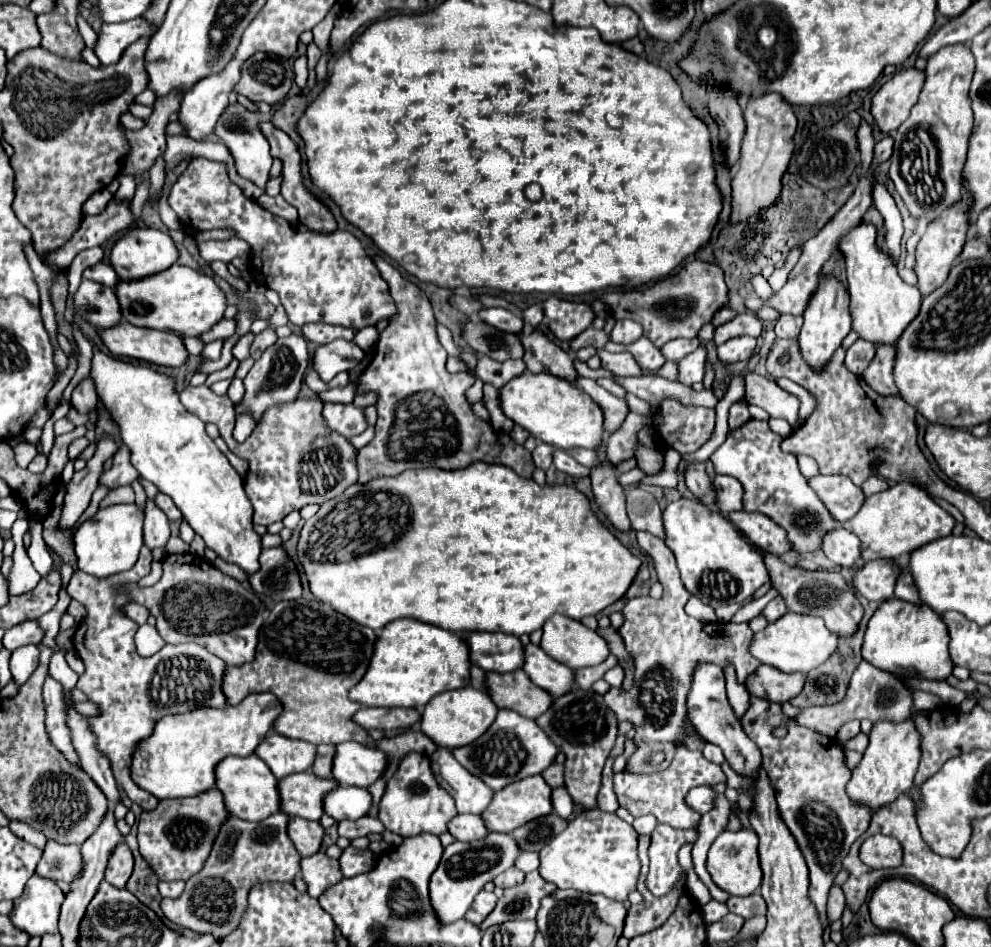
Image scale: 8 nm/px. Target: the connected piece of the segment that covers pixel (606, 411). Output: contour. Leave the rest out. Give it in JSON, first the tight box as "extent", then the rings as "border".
{"extent":[576,378,630,436],"border":[[[590,378],[578,380],[576,386],[580,386],[600,406],[600,410],[604,414],[605,436],[609,436],[615,431],[620,430],[620,426],[624,424],[624,420],[626,420],[626,416],[630,412],[626,400],[612,396],[602,386],[598,386],[596,380],[590,380]]]}

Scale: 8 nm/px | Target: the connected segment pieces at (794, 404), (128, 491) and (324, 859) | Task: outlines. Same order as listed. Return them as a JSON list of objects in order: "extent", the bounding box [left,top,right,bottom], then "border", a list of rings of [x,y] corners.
[{"extent":[746,374,800,431],"border":[[[758,374],[746,376],[746,400],[754,406],[760,406],[770,414],[770,418],[784,418],[794,431],[794,424],[798,424],[798,410],[800,400],[790,392],[782,390],[772,378],[764,378]]]},{"extent":[100,486,134,508],"border":[[[120,486],[120,488],[114,488],[108,492],[108,496],[100,502],[100,508],[104,506],[112,506],[112,504],[118,504],[118,502],[134,502],[134,492],[130,486]]]},{"extent":[302,852,344,898],"border":[[[318,852],[310,858],[302,858],[302,878],[308,884],[308,894],[312,898],[322,896],[326,888],[338,884],[338,880],[340,882],[344,880],[340,862],[326,856],[326,852]]]}]

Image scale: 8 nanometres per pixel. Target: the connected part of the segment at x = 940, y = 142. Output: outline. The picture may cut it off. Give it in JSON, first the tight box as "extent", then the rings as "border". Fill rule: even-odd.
{"extent":[890,44,974,222],"border":[[[966,44],[940,48],[928,58],[926,64],[926,82],[918,104],[912,108],[910,118],[896,130],[894,136],[894,154],[890,158],[890,178],[902,196],[910,214],[920,220],[926,216],[928,222],[946,216],[946,212],[962,200],[962,164],[966,162],[968,136],[972,132],[972,108],[970,108],[970,82],[974,74],[974,56]]]}

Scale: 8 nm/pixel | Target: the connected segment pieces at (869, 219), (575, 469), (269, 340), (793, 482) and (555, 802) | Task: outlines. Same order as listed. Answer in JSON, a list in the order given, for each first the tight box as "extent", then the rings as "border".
[{"extent":[862,206,886,246],"border":[[[874,206],[868,208],[868,212],[862,218],[862,224],[874,224],[878,228],[878,246],[882,246],[884,244],[884,234],[886,234],[886,230],[884,230],[884,218],[880,216],[880,212]]]},{"extent":[554,448,590,478],"border":[[[558,448],[554,450],[554,466],[556,466],[558,470],[574,476],[574,478],[584,478],[584,476],[590,474],[590,468],[578,464],[572,456],[568,456],[566,452],[562,452],[562,450],[558,450]]]},{"extent":[250,328,278,360],"border":[[[266,328],[264,332],[256,334],[256,338],[254,338],[254,342],[252,342],[252,348],[250,348],[252,358],[258,360],[258,358],[262,356],[262,352],[264,352],[266,348],[270,348],[276,340],[278,340],[278,336],[276,336],[276,332],[274,332],[272,328]]]},{"extent":[710,420,836,554],"border":[[[748,420],[740,428],[728,432],[726,442],[710,460],[714,462],[716,474],[728,474],[742,482],[746,512],[762,512],[782,526],[792,550],[798,554],[816,552],[822,548],[822,538],[836,528],[836,520],[798,470],[796,456],[782,452],[780,442],[782,438],[770,430],[766,420]]]},{"extent":[552,788,572,818],"border":[[[556,788],[556,790],[552,790],[552,808],[554,808],[554,812],[558,814],[558,816],[562,816],[562,818],[570,818],[570,814],[572,814],[572,798],[570,798],[570,794],[566,792],[566,788]]]}]

